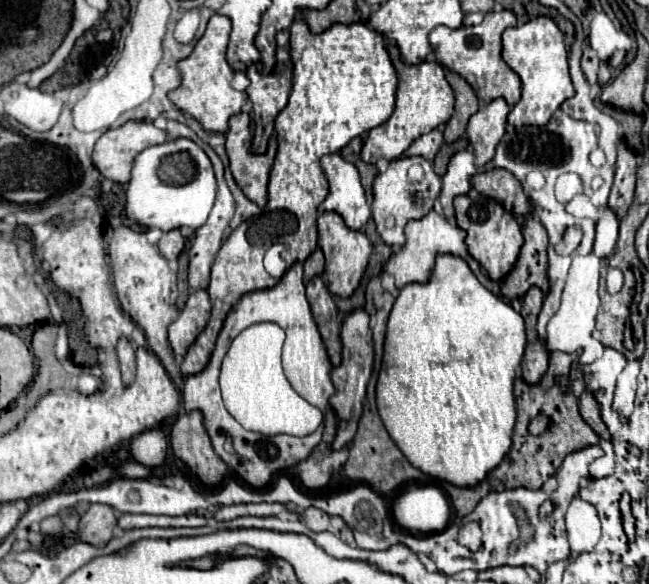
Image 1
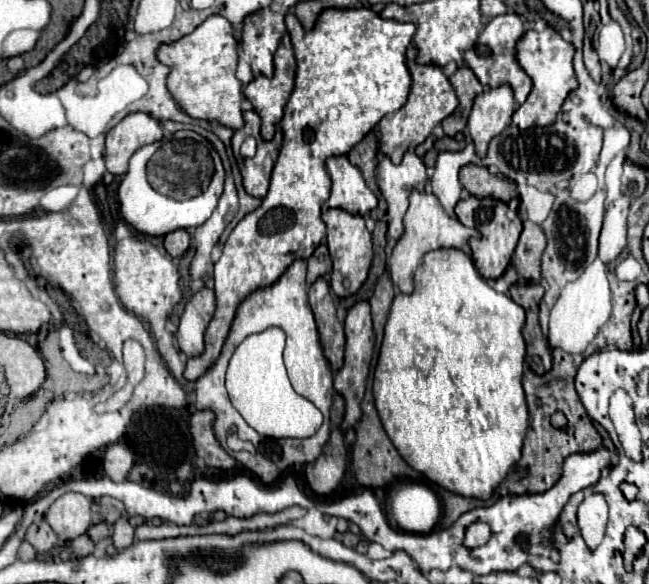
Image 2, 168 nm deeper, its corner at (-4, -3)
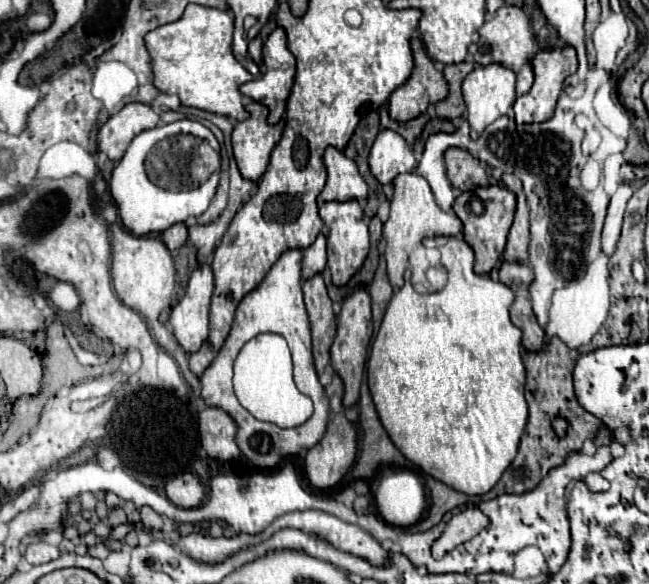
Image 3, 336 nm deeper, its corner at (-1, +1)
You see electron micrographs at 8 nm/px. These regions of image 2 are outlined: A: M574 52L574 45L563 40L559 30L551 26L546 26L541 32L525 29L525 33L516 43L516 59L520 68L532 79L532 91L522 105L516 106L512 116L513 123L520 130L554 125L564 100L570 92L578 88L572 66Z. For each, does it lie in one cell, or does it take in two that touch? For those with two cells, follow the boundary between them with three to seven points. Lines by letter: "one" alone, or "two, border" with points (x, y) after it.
A: one

